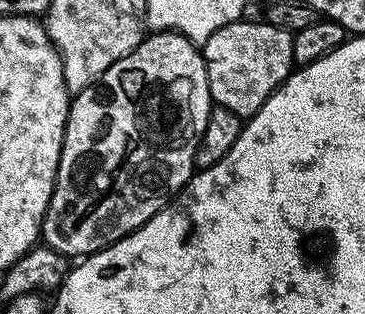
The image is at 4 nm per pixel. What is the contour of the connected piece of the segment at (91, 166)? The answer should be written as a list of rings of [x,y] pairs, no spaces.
[[[154,31],[143,36],[140,44],[131,53],[124,55],[116,63],[112,63],[112,67],[108,67],[108,71],[104,71],[104,75],[95,85],[80,91],[71,100],[70,114],[66,120],[66,130],[62,140],[58,178],[54,184],[52,199],[46,208],[46,217],[42,220],[41,240],[67,259],[81,259],[91,253],[98,253],[101,249],[107,249],[112,243],[116,243],[121,237],[126,237],[133,229],[138,229],[145,221],[152,219],[152,215],[156,215],[164,206],[170,204],[171,200],[181,193],[182,188],[194,176],[196,172],[194,152],[198,146],[198,137],[208,123],[211,108],[208,71],[201,48],[195,42],[187,39],[184,34],[173,31]]]

